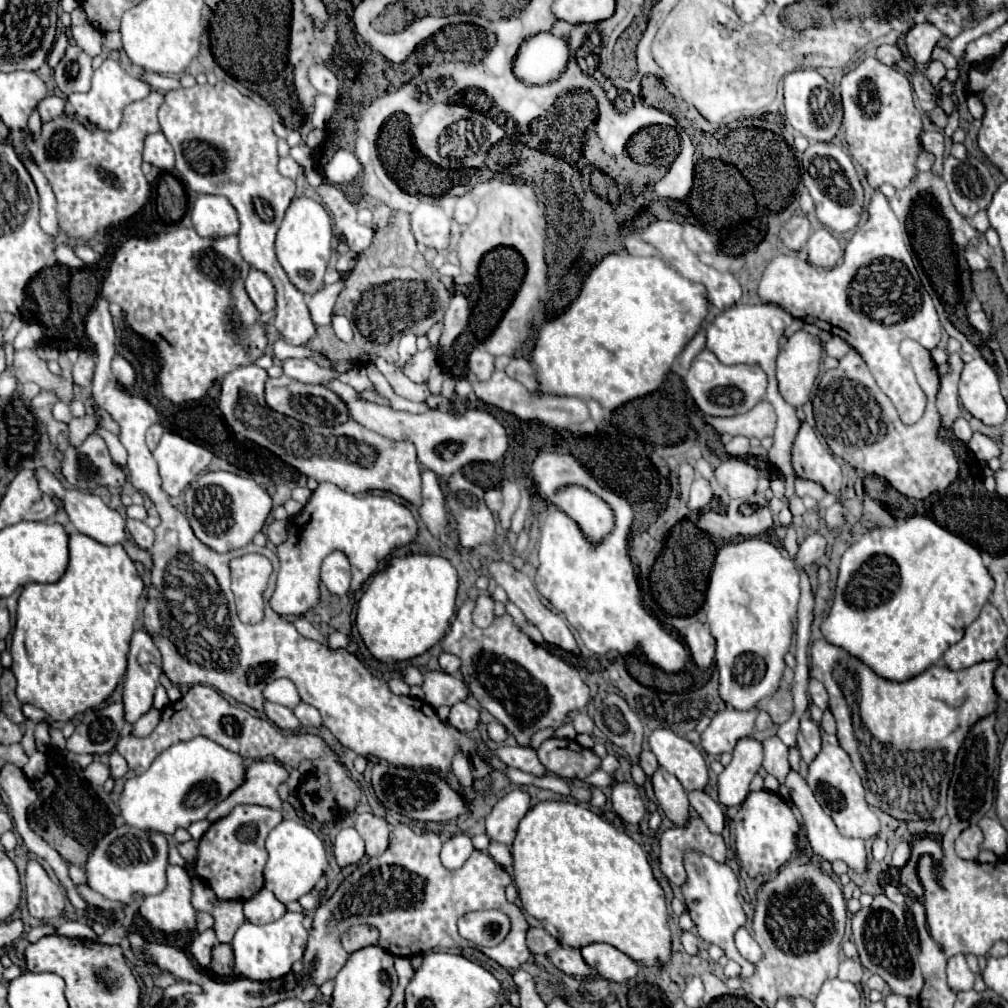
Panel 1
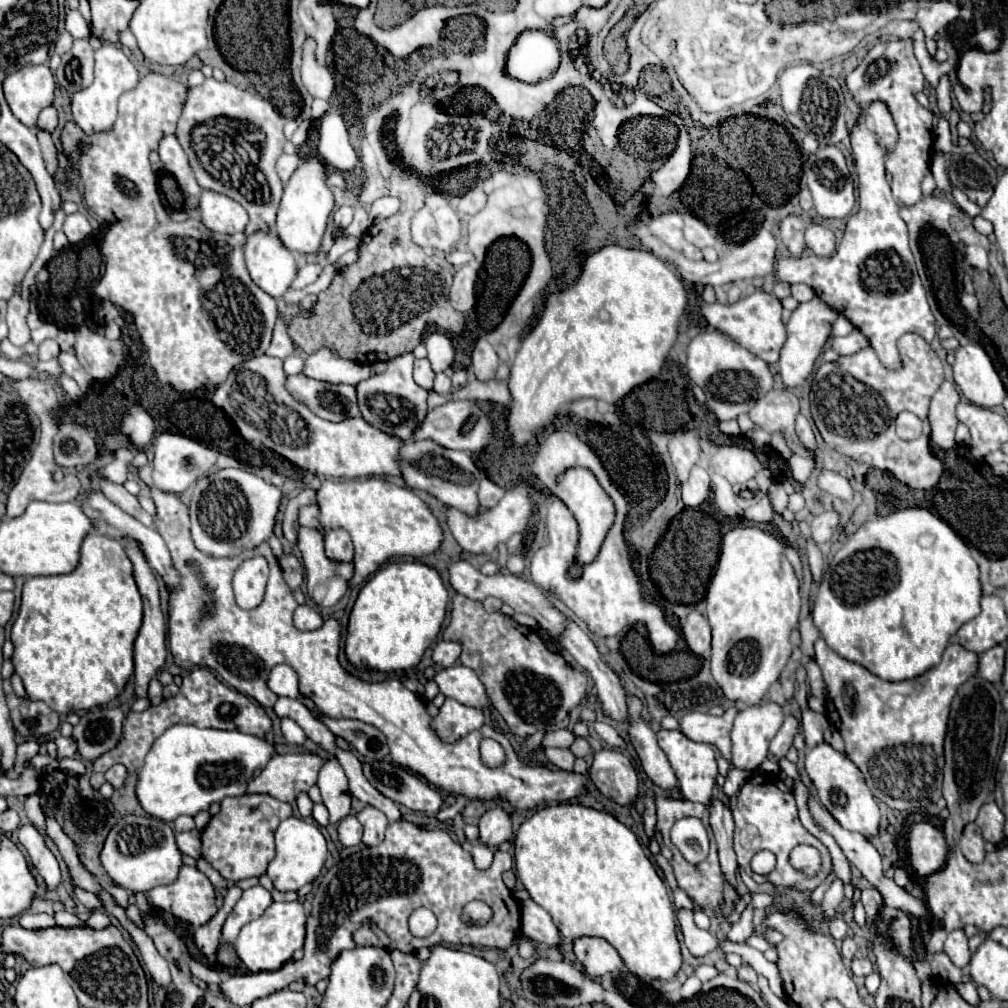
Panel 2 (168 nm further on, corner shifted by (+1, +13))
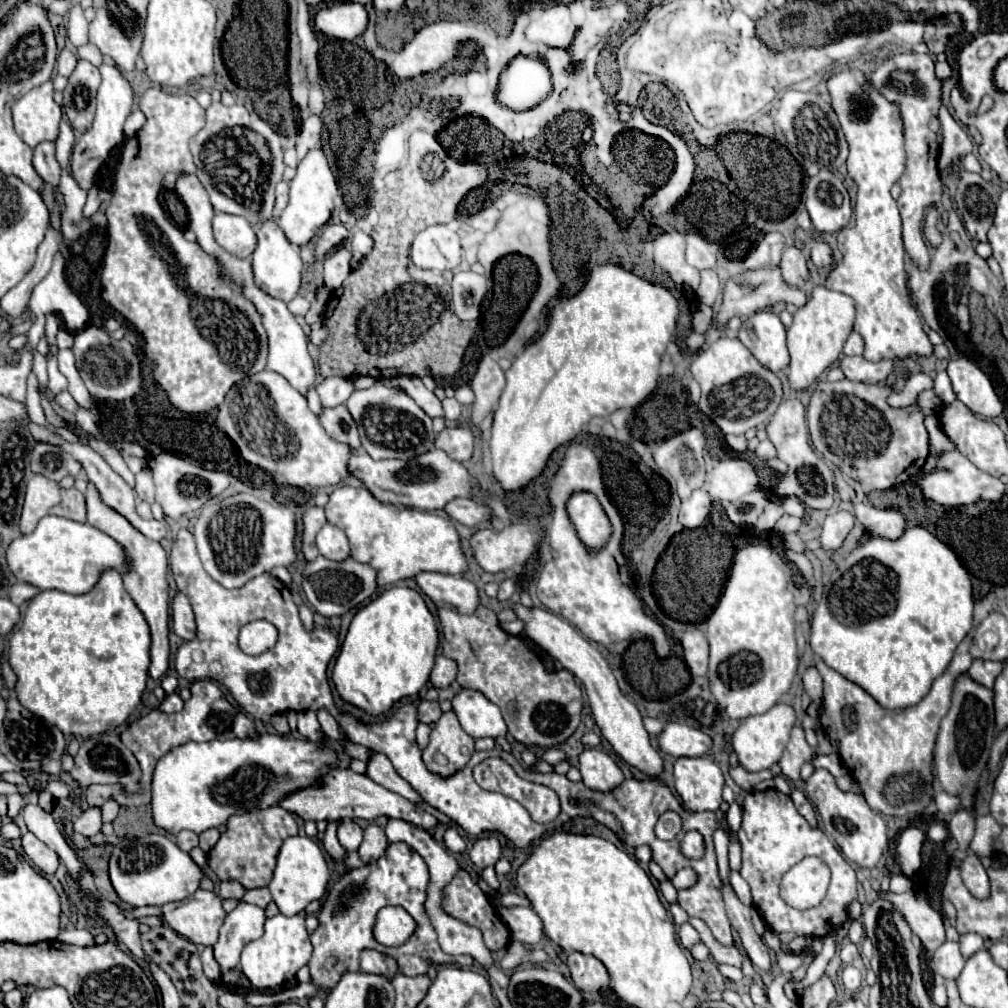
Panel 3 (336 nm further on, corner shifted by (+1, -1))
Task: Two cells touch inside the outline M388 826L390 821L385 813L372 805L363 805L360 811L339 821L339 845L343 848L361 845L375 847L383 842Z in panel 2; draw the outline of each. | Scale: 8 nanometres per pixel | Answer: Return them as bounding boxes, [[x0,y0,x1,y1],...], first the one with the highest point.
[[355,805,390,847],[337,813,363,847]]

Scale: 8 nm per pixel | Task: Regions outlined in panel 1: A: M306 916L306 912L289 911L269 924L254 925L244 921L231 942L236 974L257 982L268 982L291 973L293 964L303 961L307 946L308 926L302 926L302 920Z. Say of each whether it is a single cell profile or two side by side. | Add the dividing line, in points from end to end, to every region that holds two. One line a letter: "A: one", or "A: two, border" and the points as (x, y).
A: one

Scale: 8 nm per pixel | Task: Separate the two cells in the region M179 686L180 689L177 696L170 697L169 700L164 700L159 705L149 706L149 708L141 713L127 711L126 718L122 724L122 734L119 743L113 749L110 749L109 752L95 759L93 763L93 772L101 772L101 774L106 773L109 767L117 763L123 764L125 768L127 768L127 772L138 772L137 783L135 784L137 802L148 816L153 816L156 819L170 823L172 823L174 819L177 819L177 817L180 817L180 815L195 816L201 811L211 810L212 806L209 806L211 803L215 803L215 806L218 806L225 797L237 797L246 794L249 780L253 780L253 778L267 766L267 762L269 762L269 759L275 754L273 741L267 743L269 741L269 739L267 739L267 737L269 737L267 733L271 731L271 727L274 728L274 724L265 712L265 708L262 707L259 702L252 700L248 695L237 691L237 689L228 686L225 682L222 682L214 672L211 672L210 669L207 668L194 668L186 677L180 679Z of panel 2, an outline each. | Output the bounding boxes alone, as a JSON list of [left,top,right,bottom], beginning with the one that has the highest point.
[[93,668,274,774],[135,724,273,823]]

